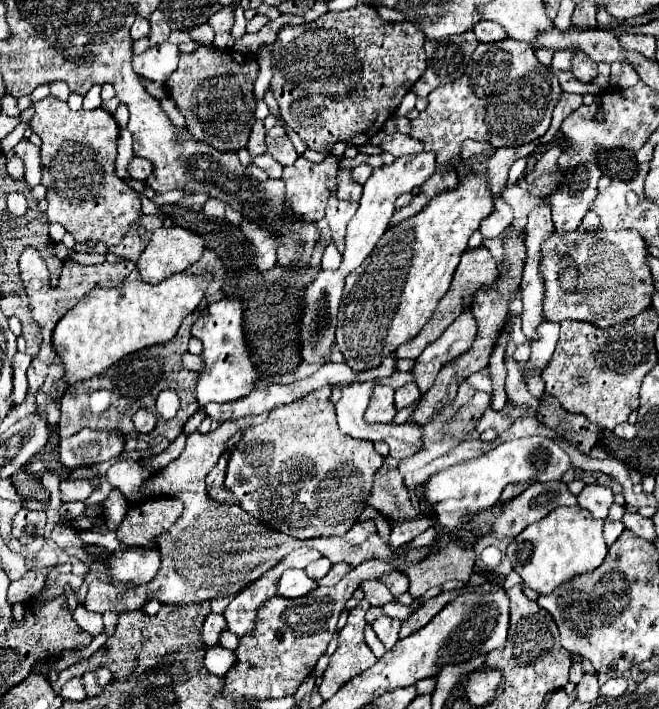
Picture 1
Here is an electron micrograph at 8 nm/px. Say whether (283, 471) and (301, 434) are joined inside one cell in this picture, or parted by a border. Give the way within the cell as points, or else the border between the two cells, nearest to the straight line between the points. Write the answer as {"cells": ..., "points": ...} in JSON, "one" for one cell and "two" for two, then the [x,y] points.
{"cells":"one","points":[[289,467]]}

